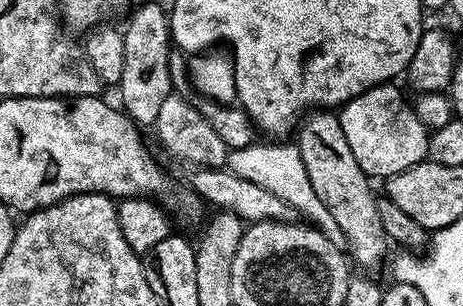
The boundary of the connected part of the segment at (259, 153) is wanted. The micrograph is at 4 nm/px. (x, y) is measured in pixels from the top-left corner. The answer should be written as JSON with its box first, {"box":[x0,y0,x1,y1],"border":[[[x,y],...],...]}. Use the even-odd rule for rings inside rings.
{"box":[228,143,346,250],"border":[[[254,143],[247,147],[228,150],[228,169],[235,175],[239,175],[239,179],[251,179],[251,183],[271,191],[271,195],[279,195],[279,199],[283,199],[283,203],[287,203],[294,214],[302,213],[305,216],[302,218],[308,224],[320,229],[323,235],[327,235],[327,239],[331,243],[335,243],[335,247],[344,250],[346,243],[343,231],[339,231],[339,223],[335,223],[335,219],[331,219],[331,211],[327,211],[327,207],[323,207],[319,195],[315,195],[315,190],[311,188],[311,181],[307,176],[307,167],[303,167],[303,159],[299,155],[297,144],[265,144],[269,145]]]}

